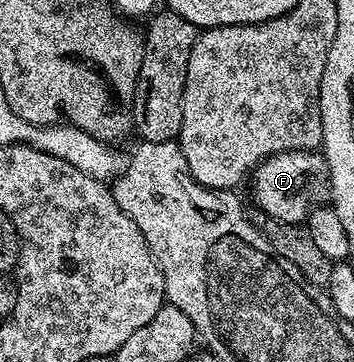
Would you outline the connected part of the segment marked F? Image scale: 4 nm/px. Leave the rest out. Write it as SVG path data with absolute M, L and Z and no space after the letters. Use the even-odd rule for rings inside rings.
M293 149L292 151L284 151L277 153L271 157L267 157L265 161L260 162L254 168L252 176L249 178L250 193L254 196L254 201L259 210L267 213L272 219L280 219L284 223L292 223L293 225L302 225L310 216L311 209L322 207L331 200L330 191L330 168L326 162L326 158L321 152L311 151L308 149Z

